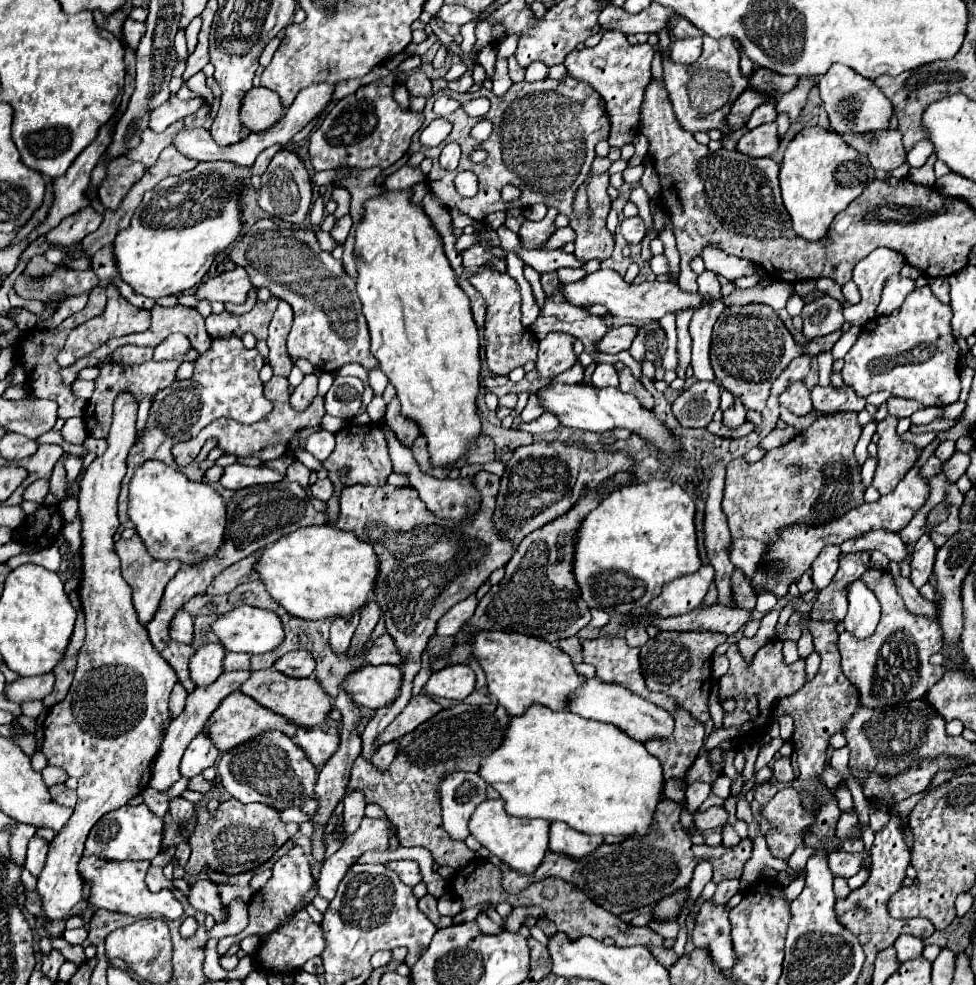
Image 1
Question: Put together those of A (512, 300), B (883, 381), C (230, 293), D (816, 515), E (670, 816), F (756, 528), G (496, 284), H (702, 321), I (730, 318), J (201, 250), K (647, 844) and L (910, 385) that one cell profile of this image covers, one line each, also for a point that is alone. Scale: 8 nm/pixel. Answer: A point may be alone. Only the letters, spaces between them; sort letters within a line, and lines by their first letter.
A G
B L
C
D F
E K
H
I
J

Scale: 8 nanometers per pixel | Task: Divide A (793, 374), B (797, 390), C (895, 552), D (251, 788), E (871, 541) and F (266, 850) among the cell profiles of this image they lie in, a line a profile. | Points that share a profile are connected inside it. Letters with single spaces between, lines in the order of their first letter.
A
B
C E
D
F

